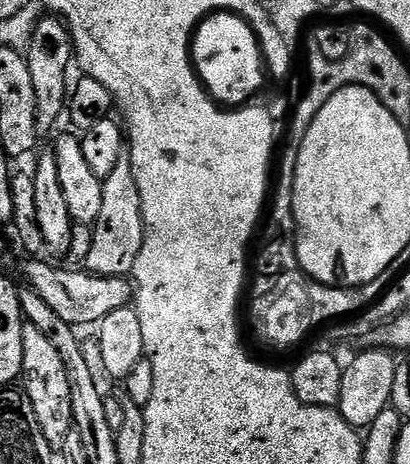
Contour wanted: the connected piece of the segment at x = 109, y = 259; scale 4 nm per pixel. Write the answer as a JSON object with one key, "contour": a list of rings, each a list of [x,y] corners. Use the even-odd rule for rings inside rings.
{"contour":[[[124,156],[120,164],[116,164],[112,176],[103,181],[102,191],[104,205],[98,221],[92,226],[94,231],[92,248],[88,252],[84,266],[91,274],[121,278],[133,271],[146,239],[146,217],[142,215],[140,188],[136,186],[136,176],[129,157]]]}

